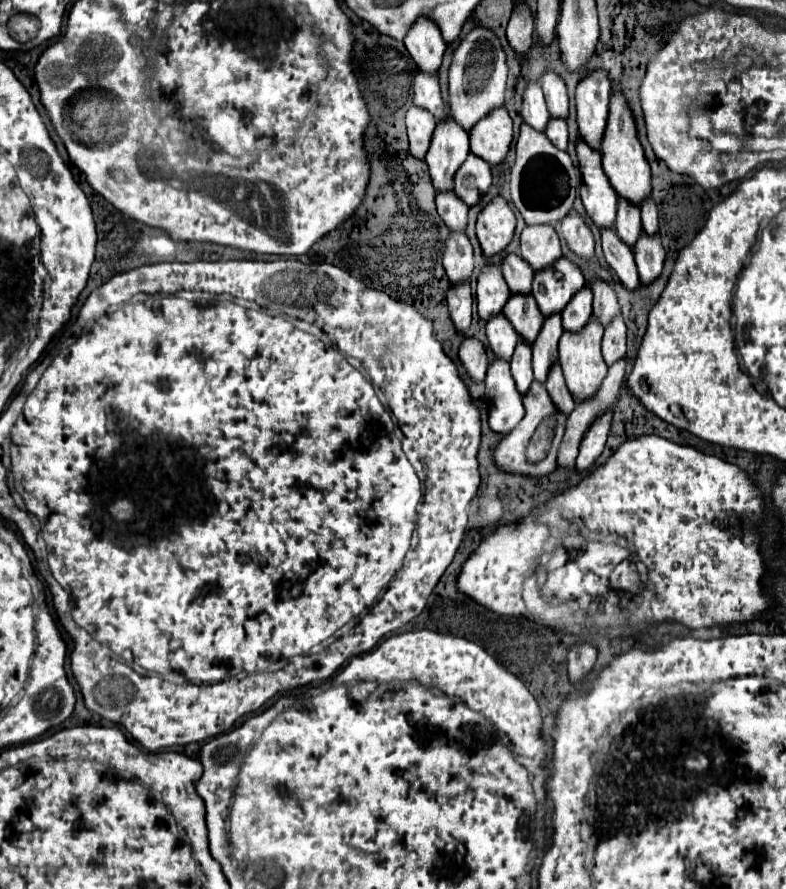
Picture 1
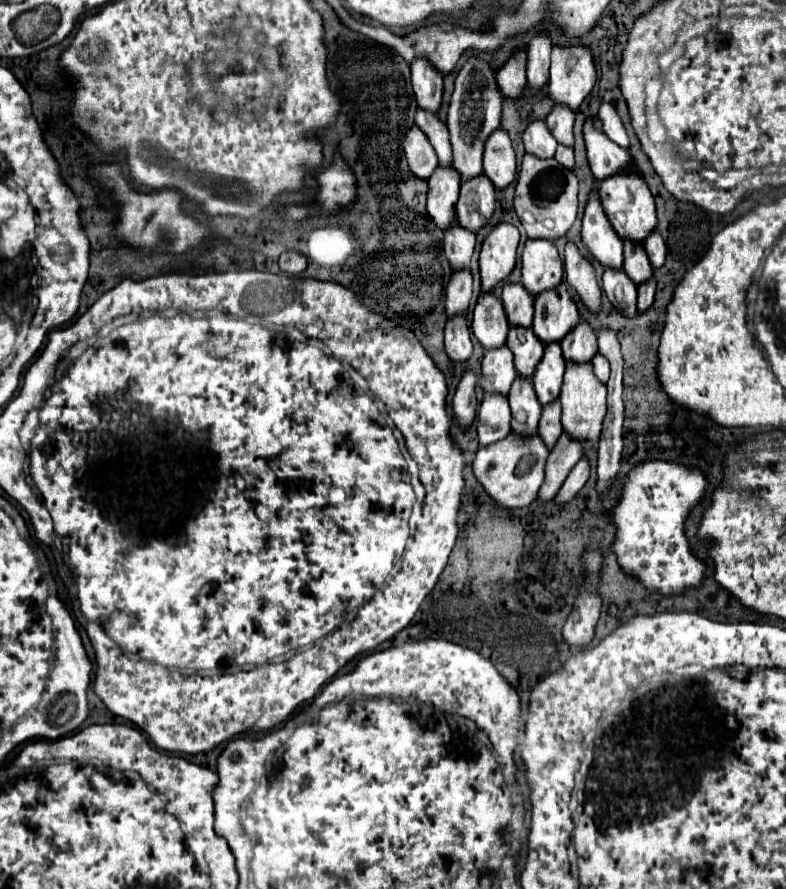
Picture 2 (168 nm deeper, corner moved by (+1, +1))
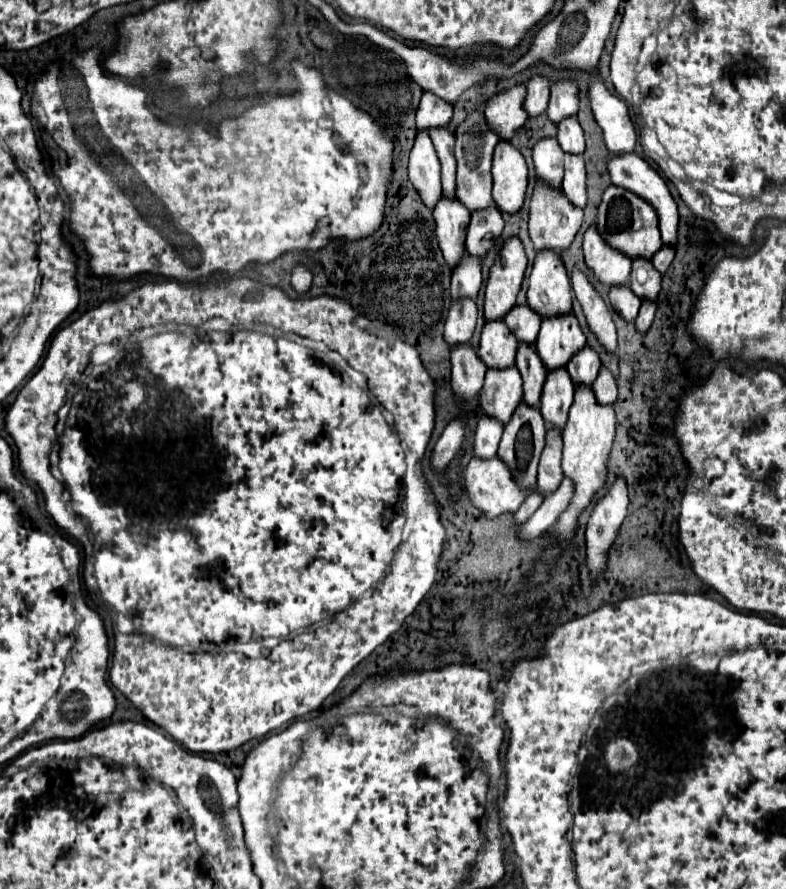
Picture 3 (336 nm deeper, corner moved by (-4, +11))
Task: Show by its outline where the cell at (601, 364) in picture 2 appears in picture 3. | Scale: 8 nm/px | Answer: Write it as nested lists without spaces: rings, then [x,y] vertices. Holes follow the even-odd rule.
[[[602,368],[598,372],[598,378],[594,380],[592,388],[594,388],[594,394],[596,394],[600,404],[612,404],[616,400],[616,396],[618,396],[616,380],[614,380],[614,376],[612,376],[612,372],[608,368]]]

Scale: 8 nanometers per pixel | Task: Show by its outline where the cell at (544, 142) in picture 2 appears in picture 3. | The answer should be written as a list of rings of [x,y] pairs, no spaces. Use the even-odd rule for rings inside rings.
[[[542,138],[532,148],[536,176],[552,186],[562,184],[564,176],[564,152],[558,148],[556,138]]]

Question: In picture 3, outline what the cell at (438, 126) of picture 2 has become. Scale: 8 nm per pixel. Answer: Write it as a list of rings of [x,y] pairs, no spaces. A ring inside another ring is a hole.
[[[442,128],[442,132],[430,132],[442,164],[442,190],[446,196],[454,196],[456,190],[456,158],[454,158],[454,136]]]

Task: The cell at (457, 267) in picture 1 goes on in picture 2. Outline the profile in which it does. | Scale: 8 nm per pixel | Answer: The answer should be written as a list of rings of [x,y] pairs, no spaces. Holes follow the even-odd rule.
[[[453,274],[447,286],[447,300],[445,300],[445,312],[447,318],[465,314],[469,310],[471,302],[471,274]]]

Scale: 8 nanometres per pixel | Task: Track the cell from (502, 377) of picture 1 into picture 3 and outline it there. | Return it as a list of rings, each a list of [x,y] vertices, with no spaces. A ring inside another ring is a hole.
[[[480,416],[474,434],[474,456],[478,458],[496,456],[502,432],[504,432],[504,424],[498,424],[498,420],[490,420],[490,416]]]

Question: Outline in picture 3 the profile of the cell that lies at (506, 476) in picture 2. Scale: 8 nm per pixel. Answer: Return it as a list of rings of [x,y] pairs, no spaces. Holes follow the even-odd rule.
[[[494,456],[494,460],[474,460],[472,458],[470,464],[466,466],[464,480],[466,480],[466,488],[468,488],[472,504],[480,508],[488,518],[500,516],[504,512],[516,512],[520,504],[536,490],[536,486],[534,488],[518,486],[514,480],[514,474],[510,472],[510,468],[506,468],[506,464],[502,464],[500,456]]]

